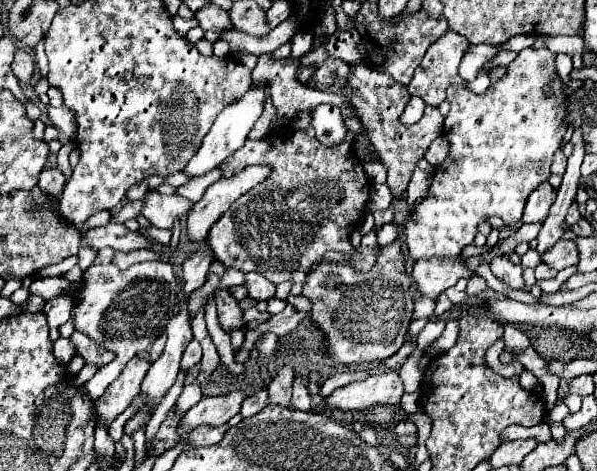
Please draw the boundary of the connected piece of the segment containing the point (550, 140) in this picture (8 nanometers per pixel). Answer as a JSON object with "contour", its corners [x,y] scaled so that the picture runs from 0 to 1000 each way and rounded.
{"contour":[[[893,100],[876,104],[876,108],[849,138],[846,163],[836,168],[836,172],[829,172],[826,180],[819,180],[819,189],[816,189],[812,197],[806,197],[806,202],[796,202],[792,193],[782,193],[779,180],[755,180],[755,185],[749,189],[749,214],[755,219],[755,236],[752,236],[752,244],[745,248],[745,291],[752,295],[755,312],[752,312],[749,338],[732,355],[732,367],[729,367],[729,376],[725,376],[725,389],[719,399],[715,418],[712,418],[712,423],[705,427],[705,435],[698,439],[698,465],[695,465],[695,469],[685,465],[682,478],[678,478],[678,495],[682,495],[682,512],[678,512],[678,516],[682,516],[682,524],[685,524],[685,546],[688,546],[688,550],[698,554],[698,550],[719,550],[719,546],[732,546],[732,541],[742,541],[742,546],[765,546],[765,541],[772,541],[776,524],[792,516],[796,495],[799,495],[799,478],[802,478],[806,469],[816,469],[816,465],[826,461],[826,456],[839,461],[849,482],[859,482],[859,478],[866,478],[866,473],[873,469],[886,410],[896,406],[896,401],[899,401],[910,384],[916,384],[920,372],[923,372],[920,355],[923,355],[926,329],[930,329],[930,321],[940,312],[940,295],[943,295],[943,287],[946,287],[946,278],[950,278],[950,265],[943,261],[943,253],[946,253],[950,240],[953,240],[953,231],[950,231],[950,206],[953,206],[953,202],[950,202],[950,193],[946,193],[946,176],[936,168],[933,146],[930,146],[930,117],[926,117],[920,104],[913,104],[913,100],[910,100],[910,104],[893,104]]]}

